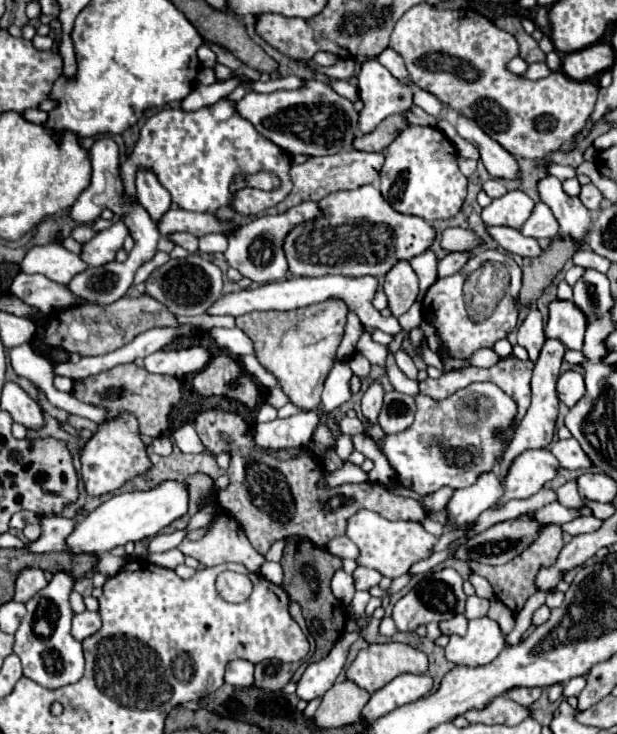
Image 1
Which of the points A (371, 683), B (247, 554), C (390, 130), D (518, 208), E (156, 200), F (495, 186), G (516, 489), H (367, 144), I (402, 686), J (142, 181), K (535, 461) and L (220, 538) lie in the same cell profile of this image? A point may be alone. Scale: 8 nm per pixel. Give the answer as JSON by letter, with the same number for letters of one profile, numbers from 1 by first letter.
{"A":1,"B":2,"C":3,"D":4,"E":5,"F":6,"G":7,"H":3,"I":8,"J":5,"K":7,"L":2}

